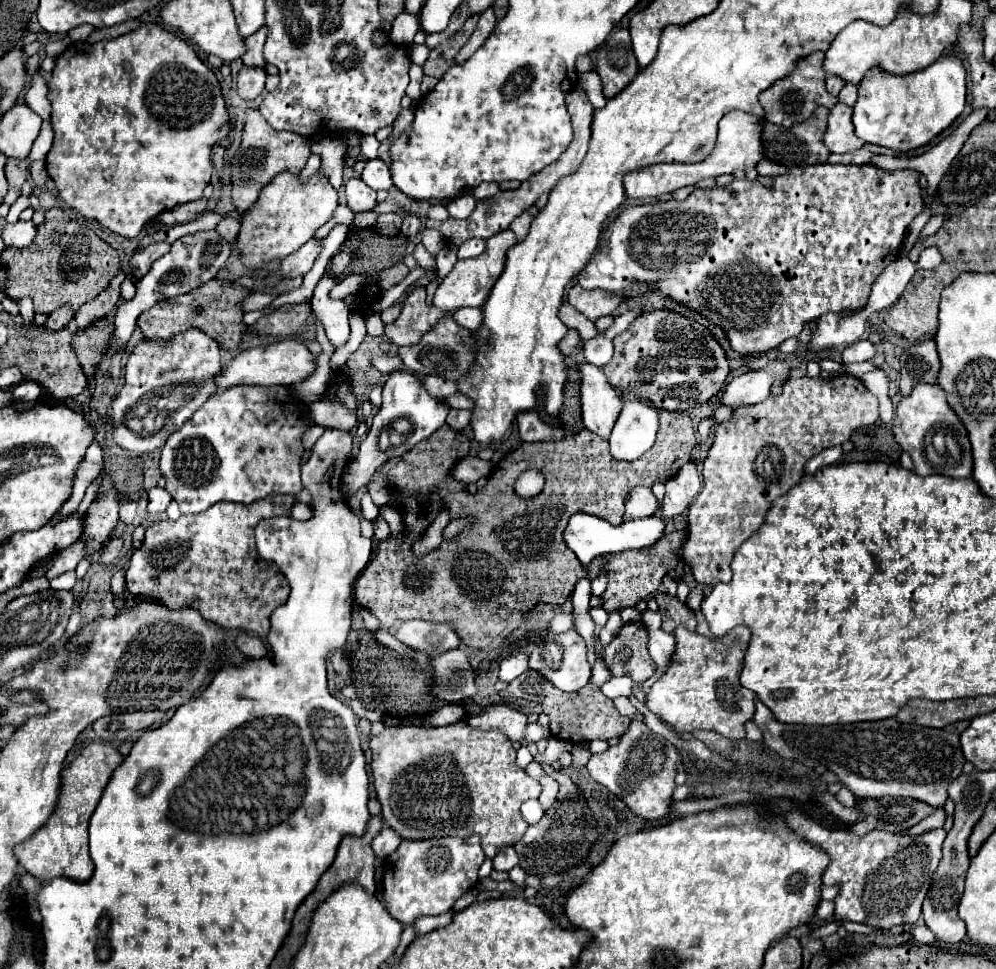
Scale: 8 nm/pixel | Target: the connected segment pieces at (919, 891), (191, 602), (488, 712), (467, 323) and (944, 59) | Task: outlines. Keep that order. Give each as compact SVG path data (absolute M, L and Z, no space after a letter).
M795 810L785 812L785 822L799 838L827 852L829 866L823 872L823 884L839 888L835 898L837 920L861 922L883 932L897 924L911 926L917 922L923 898L941 860L941 844L947 836L943 828L917 836L877 830L859 838L847 834L847 830L831 830L815 824Z
M273 494L251 504L219 502L217 506L211 506L205 514L181 516L177 522L173 520L155 522L153 526L147 528L141 548L135 550L135 554L131 556L131 564L125 574L127 590L131 594L153 596L167 608L193 606L201 612L205 620L215 622L221 628L249 630L265 638L269 632L269 616L277 606L285 604L289 596L289 586L283 580L283 576L257 554L253 530L261 518L289 514L289 506L293 502L295 502L295 496Z
M493 704L487 706L479 716L469 718L469 724L473 724L479 730L499 728L509 736L509 740L521 744L525 740L525 728L529 722L527 716L517 708L509 704Z
M461 308L453 314L453 320L459 322L467 330L475 330L481 322L481 310L479 308Z
M941 54L929 68L913 74L889 74L879 66L871 68L859 82L859 98L853 106L855 134L871 144L907 152L927 144L943 132L965 106L965 68L961 58Z

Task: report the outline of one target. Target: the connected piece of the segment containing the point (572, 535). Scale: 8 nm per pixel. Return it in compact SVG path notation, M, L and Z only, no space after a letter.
M575 512L569 518L567 528L565 528L565 544L577 554L577 558L583 564L583 568L589 568L591 562L597 556L653 546L653 542L657 542L663 536L663 530L665 530L665 520L661 520L659 516L649 516L649 518L641 518L641 520L629 520L629 522L619 524L619 526L613 526L607 520L597 518L593 514Z

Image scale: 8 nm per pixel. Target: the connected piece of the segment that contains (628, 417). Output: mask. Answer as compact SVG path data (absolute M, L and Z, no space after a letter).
M625 400L623 410L609 436L611 456L615 460L637 460L655 442L659 430L657 408L641 400Z

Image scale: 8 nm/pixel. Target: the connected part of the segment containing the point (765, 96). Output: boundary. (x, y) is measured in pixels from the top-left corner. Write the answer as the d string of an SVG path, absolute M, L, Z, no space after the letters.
M813 52L809 56L799 58L799 62L795 62L795 68L793 68L793 72L789 76L777 80L773 86L769 86L767 90L763 90L759 94L759 102L761 102L763 110L765 110L763 118L767 122L773 122L773 124L789 128L795 122L807 120L817 106L833 108L837 104L837 98L831 96L825 90L825 72L821 70L823 58L825 58L823 52Z

